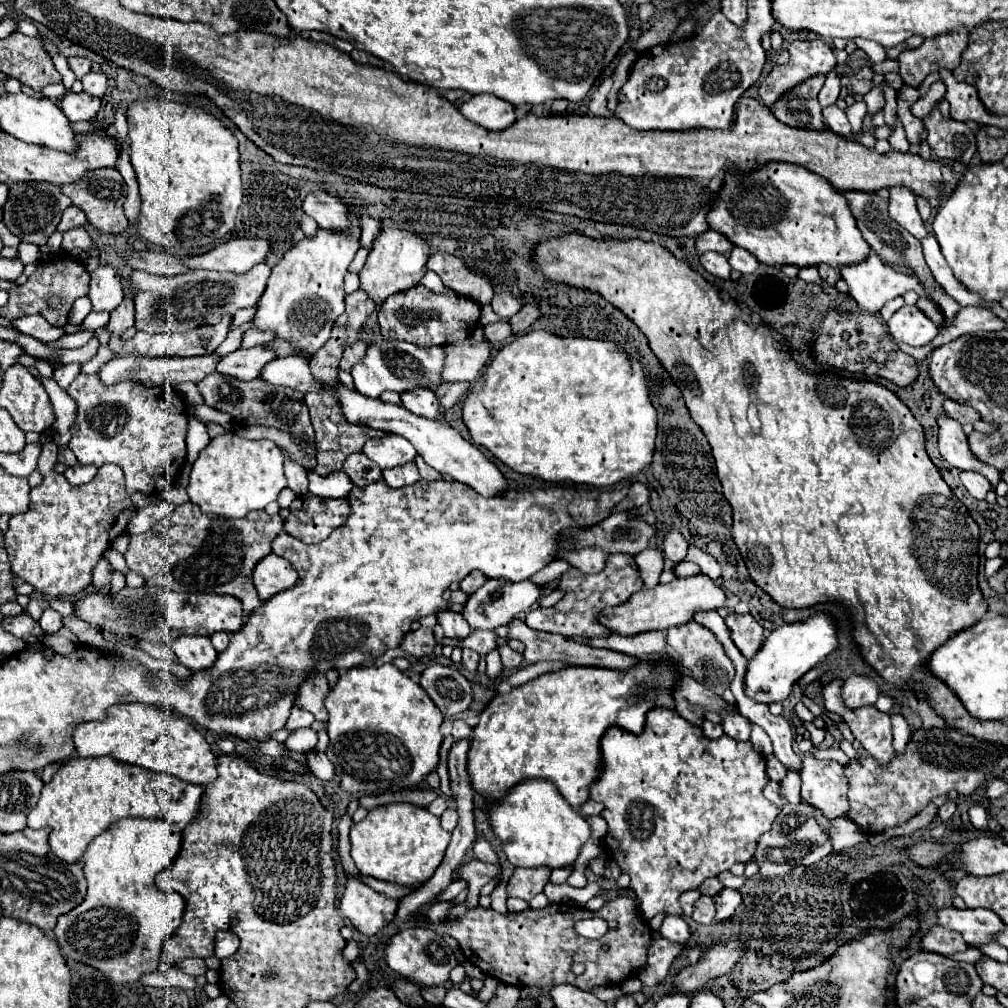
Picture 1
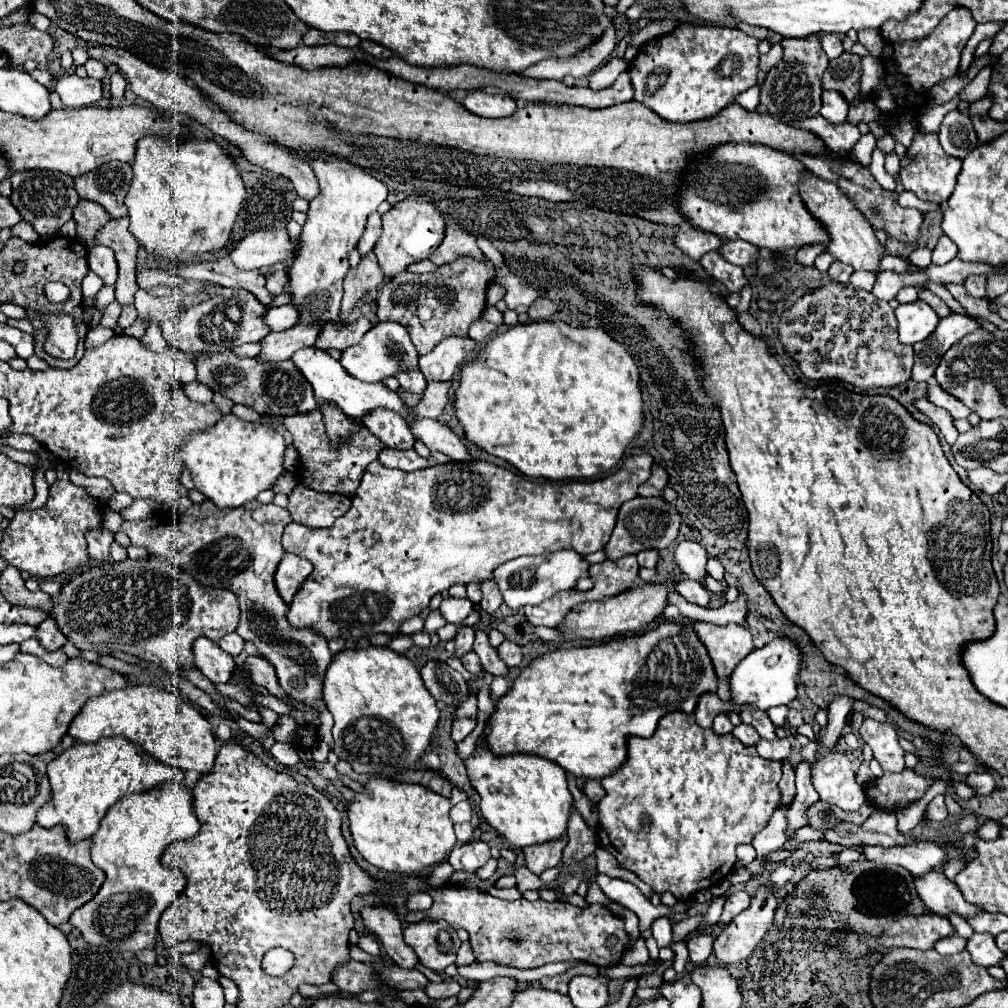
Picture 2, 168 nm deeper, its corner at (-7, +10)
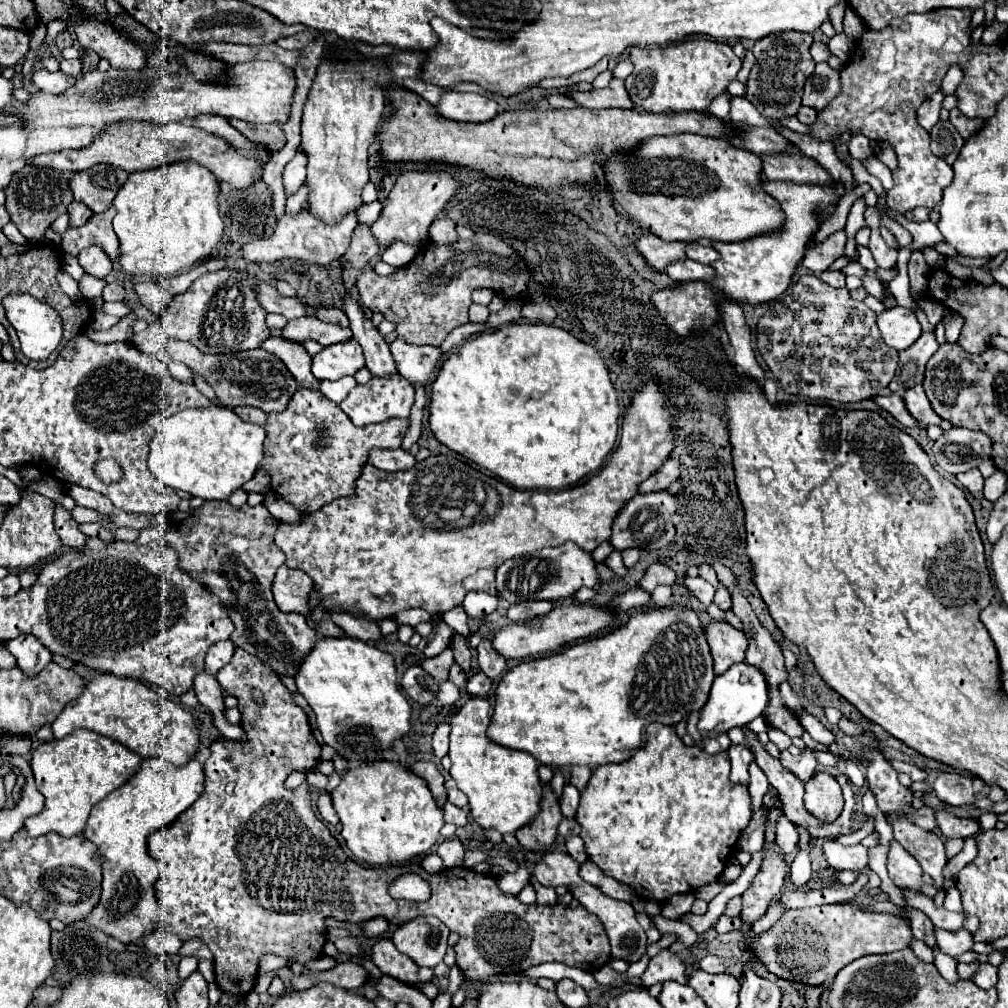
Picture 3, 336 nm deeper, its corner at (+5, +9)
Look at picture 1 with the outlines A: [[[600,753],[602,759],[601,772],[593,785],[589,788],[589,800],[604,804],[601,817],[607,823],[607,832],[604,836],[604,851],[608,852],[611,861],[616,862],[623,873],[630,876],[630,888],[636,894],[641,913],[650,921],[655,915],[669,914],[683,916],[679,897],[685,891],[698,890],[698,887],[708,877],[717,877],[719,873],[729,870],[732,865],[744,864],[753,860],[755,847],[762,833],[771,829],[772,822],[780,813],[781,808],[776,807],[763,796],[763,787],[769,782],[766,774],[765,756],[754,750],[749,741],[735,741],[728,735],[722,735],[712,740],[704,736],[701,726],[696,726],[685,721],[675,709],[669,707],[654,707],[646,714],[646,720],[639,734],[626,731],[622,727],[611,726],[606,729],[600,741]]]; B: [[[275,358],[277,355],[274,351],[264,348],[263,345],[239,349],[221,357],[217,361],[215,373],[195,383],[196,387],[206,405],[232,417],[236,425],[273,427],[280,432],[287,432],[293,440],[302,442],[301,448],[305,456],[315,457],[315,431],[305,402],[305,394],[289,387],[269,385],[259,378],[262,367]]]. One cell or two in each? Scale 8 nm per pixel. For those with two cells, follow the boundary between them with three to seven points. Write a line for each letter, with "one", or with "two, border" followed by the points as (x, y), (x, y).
A: one
B: two, border (215, 373), (234, 376), (245, 381), (258, 378)

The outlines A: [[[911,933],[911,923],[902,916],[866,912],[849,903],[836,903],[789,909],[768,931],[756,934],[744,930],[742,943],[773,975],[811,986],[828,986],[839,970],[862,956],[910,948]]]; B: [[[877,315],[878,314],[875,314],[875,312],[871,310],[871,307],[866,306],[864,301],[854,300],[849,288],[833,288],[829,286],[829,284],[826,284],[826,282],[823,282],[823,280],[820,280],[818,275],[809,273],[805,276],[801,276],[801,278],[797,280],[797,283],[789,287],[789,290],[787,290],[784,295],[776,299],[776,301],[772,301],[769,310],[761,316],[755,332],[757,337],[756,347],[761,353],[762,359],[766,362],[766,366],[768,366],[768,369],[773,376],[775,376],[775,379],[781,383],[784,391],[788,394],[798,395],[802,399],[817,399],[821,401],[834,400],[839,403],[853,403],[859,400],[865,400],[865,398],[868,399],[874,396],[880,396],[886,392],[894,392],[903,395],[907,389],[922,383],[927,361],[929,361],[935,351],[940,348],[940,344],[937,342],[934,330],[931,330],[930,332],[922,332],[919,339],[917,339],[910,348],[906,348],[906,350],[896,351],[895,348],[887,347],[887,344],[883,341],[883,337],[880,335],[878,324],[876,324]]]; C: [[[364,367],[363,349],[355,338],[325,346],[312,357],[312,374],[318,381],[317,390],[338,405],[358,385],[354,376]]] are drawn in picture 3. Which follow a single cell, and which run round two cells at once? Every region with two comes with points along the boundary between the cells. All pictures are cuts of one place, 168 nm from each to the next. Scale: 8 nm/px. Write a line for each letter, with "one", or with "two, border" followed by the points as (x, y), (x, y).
A: one
B: two, border (899, 351), (896, 370), (889, 381), (887, 391)
C: two, border (353, 376), (345, 375), (339, 379), (320, 379), (318, 381)

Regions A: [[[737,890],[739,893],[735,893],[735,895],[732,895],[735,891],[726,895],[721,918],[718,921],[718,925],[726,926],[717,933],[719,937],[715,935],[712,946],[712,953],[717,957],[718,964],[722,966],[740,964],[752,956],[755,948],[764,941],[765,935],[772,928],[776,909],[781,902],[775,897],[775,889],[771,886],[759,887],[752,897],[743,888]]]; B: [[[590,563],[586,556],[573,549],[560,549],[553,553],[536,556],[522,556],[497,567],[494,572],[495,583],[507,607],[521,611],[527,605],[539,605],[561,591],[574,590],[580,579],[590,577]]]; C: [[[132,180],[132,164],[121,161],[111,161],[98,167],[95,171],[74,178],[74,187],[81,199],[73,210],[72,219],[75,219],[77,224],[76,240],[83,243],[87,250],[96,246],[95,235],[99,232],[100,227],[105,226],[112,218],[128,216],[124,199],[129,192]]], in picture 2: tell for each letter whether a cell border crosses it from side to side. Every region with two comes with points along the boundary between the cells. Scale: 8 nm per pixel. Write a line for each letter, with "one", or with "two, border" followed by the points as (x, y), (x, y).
A: two, border (752, 897), (749, 906), (726, 926)
B: one
C: two, border (81, 199), (98, 202), (111, 218)

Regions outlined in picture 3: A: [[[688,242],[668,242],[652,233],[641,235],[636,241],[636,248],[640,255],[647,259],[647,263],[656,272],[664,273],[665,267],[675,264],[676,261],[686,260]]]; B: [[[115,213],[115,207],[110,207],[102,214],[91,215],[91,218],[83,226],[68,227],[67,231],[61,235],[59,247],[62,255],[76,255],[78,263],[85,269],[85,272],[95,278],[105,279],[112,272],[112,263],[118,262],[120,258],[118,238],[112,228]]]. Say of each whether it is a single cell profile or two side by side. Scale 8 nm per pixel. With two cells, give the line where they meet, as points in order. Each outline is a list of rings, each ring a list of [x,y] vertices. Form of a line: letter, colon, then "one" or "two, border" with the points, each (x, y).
A: one
B: two, border (77, 255), (84, 246), (95, 244), (104, 251), (112, 262)

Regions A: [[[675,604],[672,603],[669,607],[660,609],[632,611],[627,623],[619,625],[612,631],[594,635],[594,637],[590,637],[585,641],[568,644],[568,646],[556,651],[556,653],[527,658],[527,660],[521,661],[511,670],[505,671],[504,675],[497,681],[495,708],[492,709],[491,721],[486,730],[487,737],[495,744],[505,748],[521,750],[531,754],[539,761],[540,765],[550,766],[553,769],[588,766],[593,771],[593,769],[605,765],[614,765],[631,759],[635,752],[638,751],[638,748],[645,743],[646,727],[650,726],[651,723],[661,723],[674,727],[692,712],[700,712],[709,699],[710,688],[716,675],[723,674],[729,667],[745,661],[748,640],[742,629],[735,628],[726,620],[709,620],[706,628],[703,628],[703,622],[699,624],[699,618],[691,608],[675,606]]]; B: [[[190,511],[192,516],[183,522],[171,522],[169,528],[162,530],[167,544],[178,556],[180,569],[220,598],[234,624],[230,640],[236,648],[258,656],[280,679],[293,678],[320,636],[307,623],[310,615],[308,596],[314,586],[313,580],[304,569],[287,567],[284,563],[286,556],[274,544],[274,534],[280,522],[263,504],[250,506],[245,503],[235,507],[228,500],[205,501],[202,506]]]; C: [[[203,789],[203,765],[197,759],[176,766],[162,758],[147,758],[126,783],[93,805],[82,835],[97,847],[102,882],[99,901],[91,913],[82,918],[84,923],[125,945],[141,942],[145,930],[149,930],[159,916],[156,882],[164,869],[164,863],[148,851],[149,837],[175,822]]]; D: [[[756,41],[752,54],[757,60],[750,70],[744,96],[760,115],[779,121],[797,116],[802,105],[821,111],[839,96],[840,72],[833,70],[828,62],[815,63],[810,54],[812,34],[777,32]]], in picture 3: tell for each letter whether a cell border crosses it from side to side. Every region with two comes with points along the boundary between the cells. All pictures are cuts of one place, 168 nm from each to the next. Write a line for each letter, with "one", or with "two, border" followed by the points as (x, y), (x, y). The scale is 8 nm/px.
A: two, border (703, 628), (706, 644), (713, 662), (713, 671), (716, 674)
B: two, border (283, 563), (277, 568), (272, 579), (273, 601), (283, 611), (303, 613), (306, 616)
C: one
D: two, border (816, 63), (813, 71), (804, 82), (801, 97), (802, 104)

